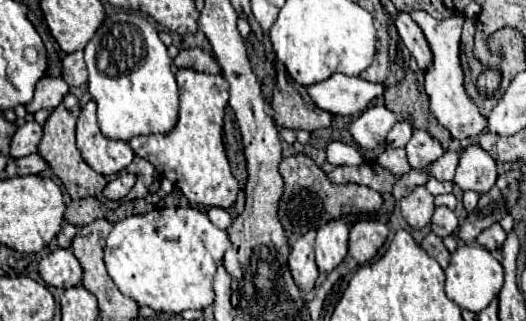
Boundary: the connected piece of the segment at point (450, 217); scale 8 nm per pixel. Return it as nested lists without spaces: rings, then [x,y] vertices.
[[[438,206],[434,210],[434,216],[432,216],[432,232],[440,238],[448,236],[448,234],[454,234],[454,230],[458,228],[458,218],[456,214],[446,208],[446,206]]]

